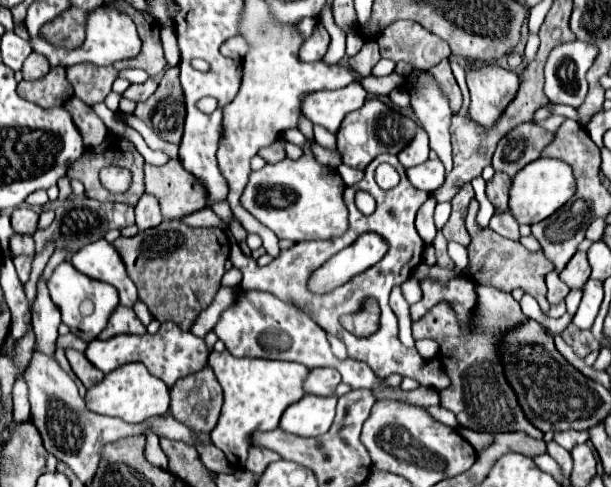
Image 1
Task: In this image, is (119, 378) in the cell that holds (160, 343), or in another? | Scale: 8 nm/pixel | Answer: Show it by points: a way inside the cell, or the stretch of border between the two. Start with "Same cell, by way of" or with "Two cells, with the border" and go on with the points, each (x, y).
Two cells, with the border (105, 374), (123, 367), (126, 363), (142, 362), (152, 375), (162, 379), (170, 388)

